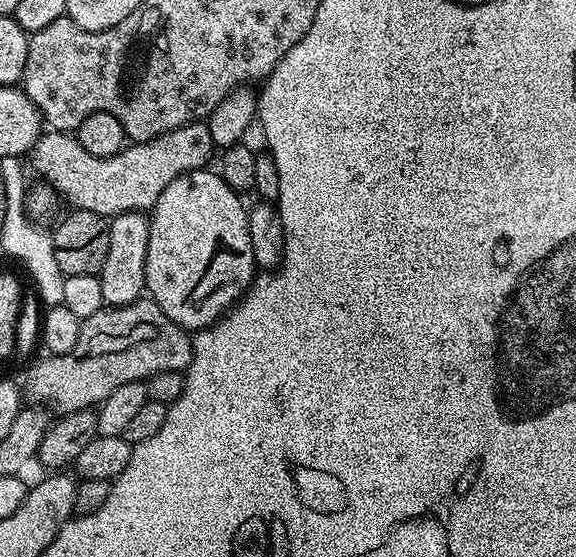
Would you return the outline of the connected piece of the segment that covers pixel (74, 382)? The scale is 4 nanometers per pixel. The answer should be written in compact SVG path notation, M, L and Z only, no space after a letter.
M138 300L126 306L105 306L95 316L84 319L79 350L80 353L45 356L30 368L27 394L37 401L34 403L50 402L57 412L96 407L122 384L145 382L159 372L188 370L193 359L193 340L165 315L159 304Z

